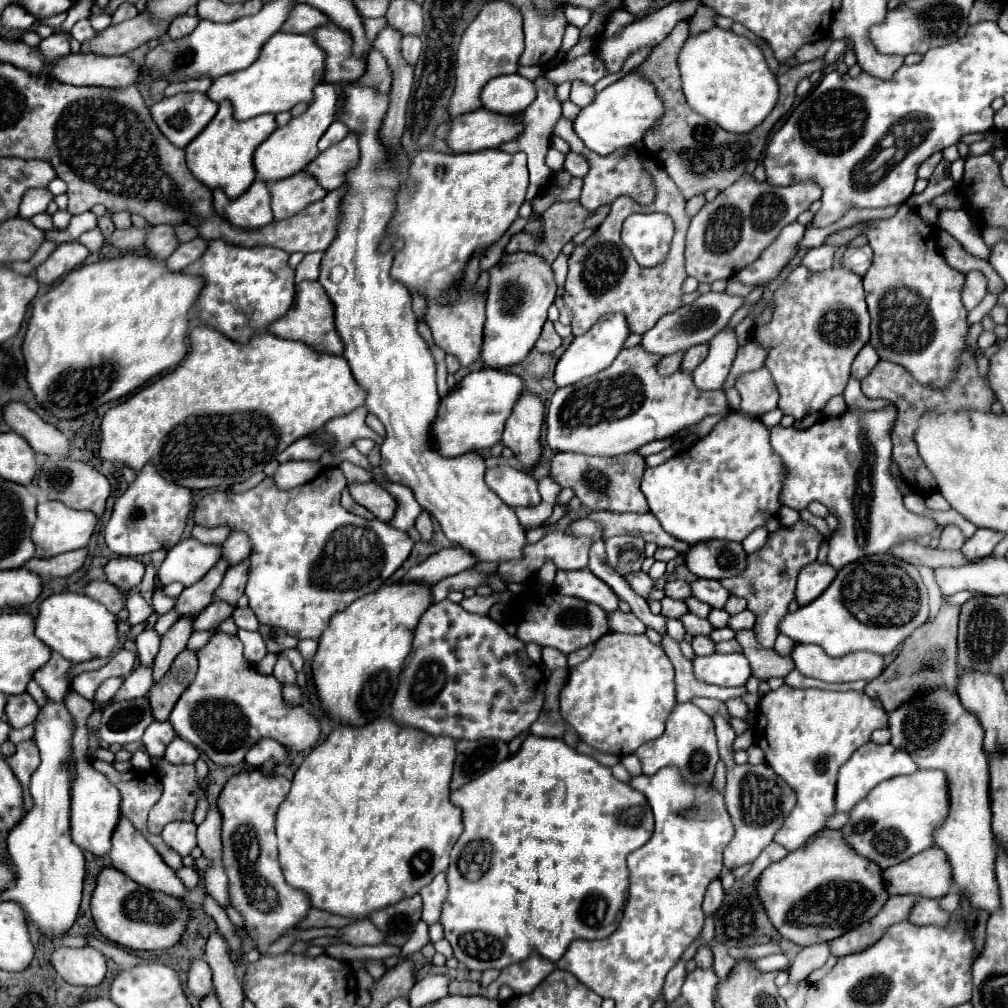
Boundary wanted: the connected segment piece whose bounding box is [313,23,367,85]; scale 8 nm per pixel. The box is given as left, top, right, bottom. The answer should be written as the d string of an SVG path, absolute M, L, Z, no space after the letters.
M327 23L313 33L317 45L327 53L327 67L325 67L325 81L327 83L345 83L357 81L367 69L367 57L353 57L351 43L353 37L349 31Z

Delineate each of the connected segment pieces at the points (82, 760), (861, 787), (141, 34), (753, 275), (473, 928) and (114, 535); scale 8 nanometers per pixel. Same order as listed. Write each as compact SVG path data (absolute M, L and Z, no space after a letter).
M71 690L64 696L65 706L69 709L75 719L75 735L73 735L73 749L75 749L75 781L71 787L71 837L73 843L77 843L83 851L91 851L95 855L105 855L111 849L111 835L113 827L119 821L119 791L101 775L99 771L93 769L89 763L87 751L89 751L89 729L87 729L88 716L94 711L93 703L81 697Z
M871 741L863 747L859 747L859 751L855 751L855 755L839 771L837 799L835 799L837 811L851 811L851 807L855 807L861 799L865 799L869 795L869 791L873 787L877 787L881 781L893 779L897 775L911 775L915 771L917 771L917 765L913 763L911 755L907 751L897 751L897 747L893 747L891 743L877 745Z
M137 15L135 19L109 25L107 29L99 31L93 39L81 43L81 53L95 53L95 55L125 55L127 51L139 47L141 43L149 39L157 39L167 31L167 27L149 23L143 15Z
M797 221L787 225L785 231L779 233L779 237L773 241L773 245L767 247L755 263L751 263L741 273L737 273L737 281L745 283L745 285L773 281L781 273L781 269L787 265L787 261L797 253L797 243L803 239L805 230L806 227Z
M527 735L515 755L453 791L451 803L463 809L465 831L451 851L449 895L443 903L441 925L463 967L505 969L531 953L557 961L571 941L605 939L617 929L629 889L625 859L651 839L653 813L647 799L615 779L609 767L577 753L563 739Z
M147 463L137 473L133 485L117 499L111 519L105 527L105 543L113 553L125 557L137 557L157 549L171 549L181 539L189 513L191 491L187 487L161 479L155 467Z

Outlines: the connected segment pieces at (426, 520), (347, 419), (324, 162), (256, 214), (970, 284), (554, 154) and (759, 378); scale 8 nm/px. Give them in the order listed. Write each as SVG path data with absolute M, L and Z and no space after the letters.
M423 511L423 515L417 519L415 529L419 531L421 541L429 541L429 539L431 539L431 535L433 535L433 525L431 525L431 515L429 515L427 511Z
M361 407L361 409L353 411L351 415L337 417L337 419L327 423L325 433L333 433L333 437L337 439L337 447L331 449L333 455L351 447L355 439L373 439L377 445L381 445L383 439L371 427L367 427L365 415L367 415L367 409Z
M349 133L347 139L329 147L321 153L313 163L309 163L307 171L321 183L321 187L333 191L337 189L347 171L359 163L359 133Z
M255 179L253 185L237 199L229 199L221 189L215 189L213 197L215 197L215 211L235 227L257 229L273 221L269 191L265 181L261 179Z
M969 271L963 287L963 305L967 311L977 307L987 293L987 279L981 271Z
M549 149L549 153L547 153L547 165L549 165L549 169L553 171L553 173L557 173L557 171L561 171L563 169L563 161L565 161L565 155L561 153L561 151L557 151L557 149Z
M767 369L751 371L739 377L735 389L741 395L741 411L751 415L763 415L777 409L777 387Z

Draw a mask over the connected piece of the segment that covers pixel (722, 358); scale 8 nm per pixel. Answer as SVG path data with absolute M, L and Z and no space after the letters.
M725 327L723 331L719 331L709 341L707 359L693 371L695 385L701 391L721 389L729 375L729 369L731 369L737 349L739 349L739 345L737 345L737 337L735 337L735 329Z

